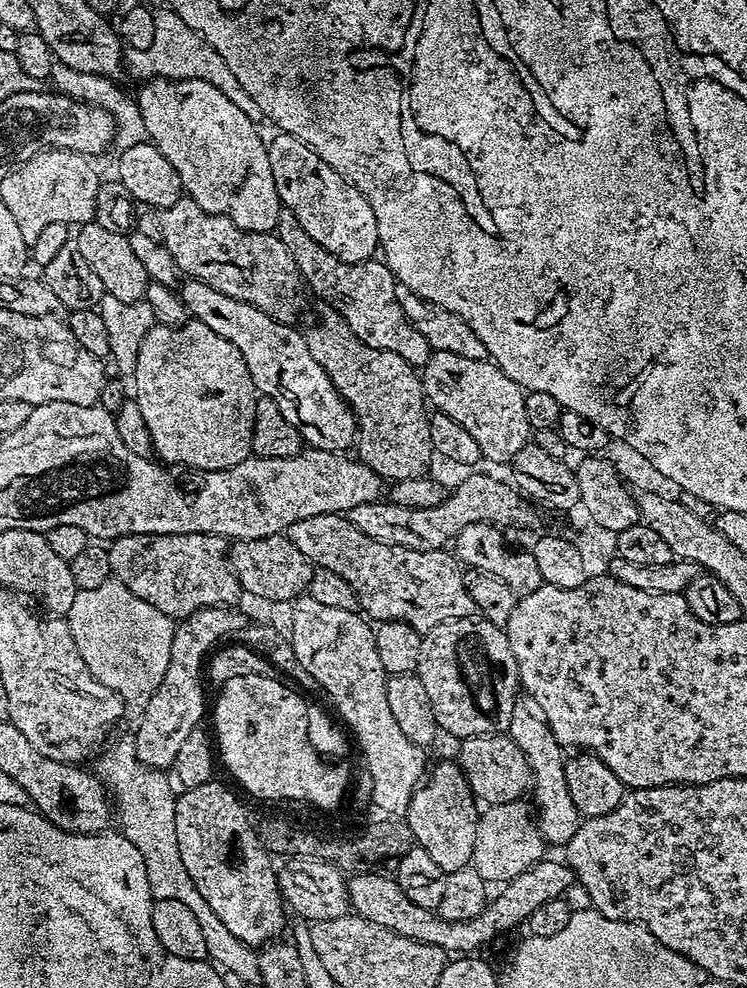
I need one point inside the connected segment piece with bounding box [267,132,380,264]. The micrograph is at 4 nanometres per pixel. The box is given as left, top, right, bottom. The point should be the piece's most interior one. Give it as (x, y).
(334, 213)

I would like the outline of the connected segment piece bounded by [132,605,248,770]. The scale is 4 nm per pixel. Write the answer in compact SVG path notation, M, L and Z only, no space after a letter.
M229 605L199 608L175 625L166 672L158 689L143 705L142 718L136 736L132 738L136 757L149 768L169 769L183 740L203 721L201 718L206 714L204 690L201 687L204 683L204 663L218 643L245 628L248 620L242 617L240 610Z

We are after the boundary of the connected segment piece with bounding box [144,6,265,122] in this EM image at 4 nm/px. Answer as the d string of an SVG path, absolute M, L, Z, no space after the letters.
M167 6L157 7L155 14L154 46L147 49L145 56L148 57L144 60L149 77L165 80L205 80L218 90L222 90L222 94L226 94L226 98L230 98L230 102L234 102L234 106L238 106L242 114L257 122L265 119L258 102L254 102L254 98L250 98L250 94L242 90L230 66L226 66L226 62L201 38L199 32L186 26L186 22L182 22L180 15Z

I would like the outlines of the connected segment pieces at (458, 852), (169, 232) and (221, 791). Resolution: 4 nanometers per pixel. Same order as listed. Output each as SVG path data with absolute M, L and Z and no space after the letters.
M459 763L440 764L434 768L427 773L426 779L412 795L406 819L416 844L426 850L426 854L430 854L430 858L434 858L434 862L438 862L444 872L450 873L472 862L478 801L472 795L472 787L464 777Z
M181 198L174 206L166 206L155 213L161 228L161 241L166 250L173 256L179 271L185 277L200 280L206 286L226 294L230 298L238 298L258 310L262 310L270 318L280 324L295 325L296 319L304 312L308 304L309 289L301 276L290 250L282 246L282 242L272 232L247 232L239 228L229 216L210 214L198 206L190 198Z
M213 778L207 780L202 786L194 786L193 788L185 788L177 795L176 809L174 810L174 830L178 830L178 854L182 854L182 866L186 866L186 870L190 874L190 878L194 878L194 886L198 886L198 894L202 894L202 898L206 898L206 903L210 906L210 910L214 910L214 914L218 914L218 918L222 918L226 930L230 930L230 934L234 934L234 938L238 938L243 944L253 946L264 946L269 942L275 941L280 931L285 931L284 912L286 913L286 905L284 898L280 894L280 881L278 879L278 868L274 863L273 857L264 849L264 845L260 842L257 829L254 824L248 821L248 812L244 809L244 804L227 788L224 784L219 784L219 779Z

